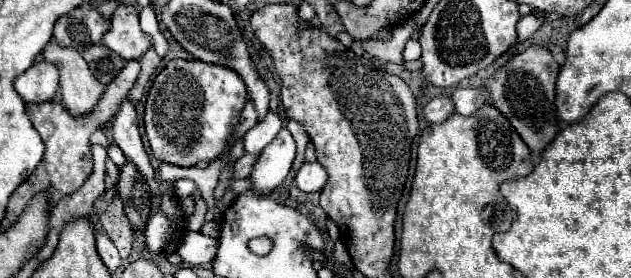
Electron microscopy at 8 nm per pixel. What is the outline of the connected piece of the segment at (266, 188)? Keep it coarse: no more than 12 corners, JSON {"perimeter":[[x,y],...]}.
{"perimeter":[[288,128],[262,150],[248,192],[268,196],[288,176],[296,142]]}

